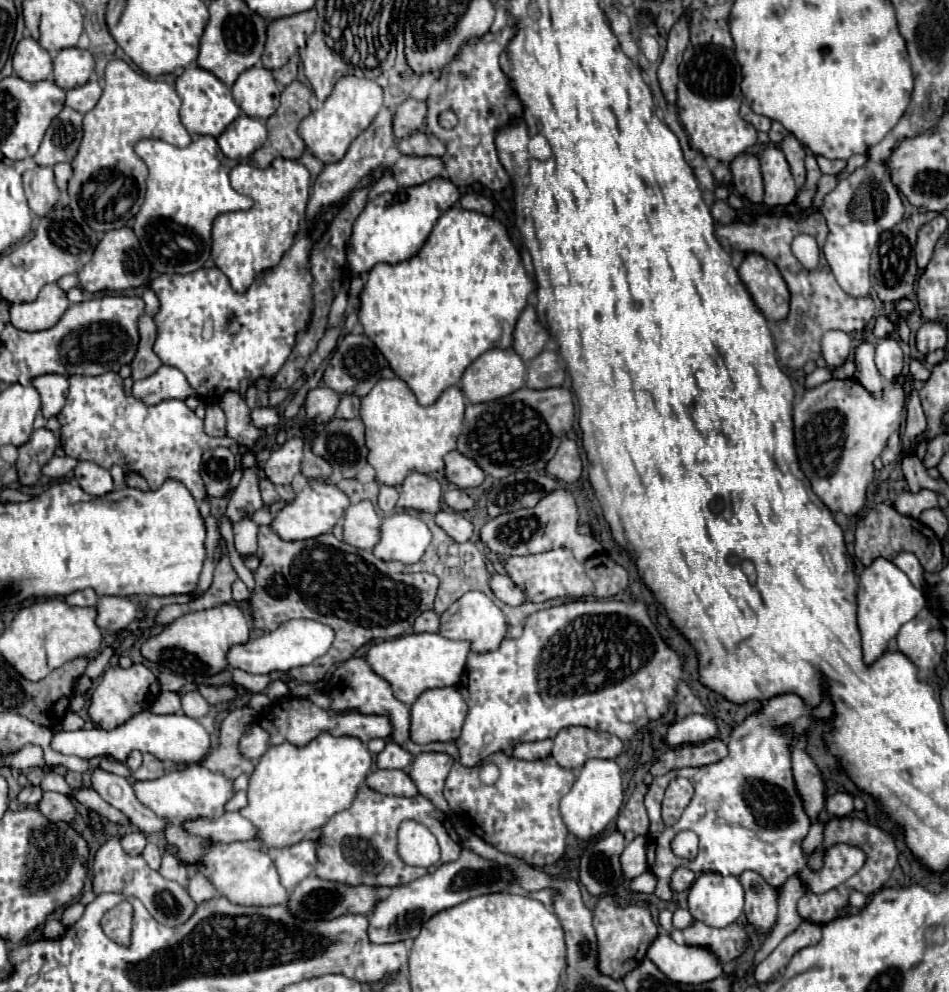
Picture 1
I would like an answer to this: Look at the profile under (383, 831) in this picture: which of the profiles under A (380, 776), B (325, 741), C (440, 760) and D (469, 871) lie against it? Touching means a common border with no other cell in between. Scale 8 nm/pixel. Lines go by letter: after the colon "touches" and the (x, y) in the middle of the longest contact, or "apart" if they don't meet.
A: touches (389, 794)
B: touches (346, 809)
C: touches (434, 804)
D: touches (414, 880)

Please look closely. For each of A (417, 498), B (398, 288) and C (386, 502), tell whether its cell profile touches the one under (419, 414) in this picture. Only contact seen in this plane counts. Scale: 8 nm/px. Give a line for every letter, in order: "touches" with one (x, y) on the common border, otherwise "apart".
A: touches (418, 472)
B: touches (416, 397)
C: touches (389, 485)

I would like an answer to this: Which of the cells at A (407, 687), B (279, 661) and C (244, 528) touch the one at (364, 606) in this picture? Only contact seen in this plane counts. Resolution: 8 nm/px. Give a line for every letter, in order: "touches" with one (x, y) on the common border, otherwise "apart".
A: touches (390, 638)
B: touches (314, 620)
C: touches (258, 540)

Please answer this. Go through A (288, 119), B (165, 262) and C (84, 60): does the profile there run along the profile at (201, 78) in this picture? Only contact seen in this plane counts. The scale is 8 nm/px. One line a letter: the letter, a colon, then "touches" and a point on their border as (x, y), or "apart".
A: apart
B: touches (205, 134)
C: apart

